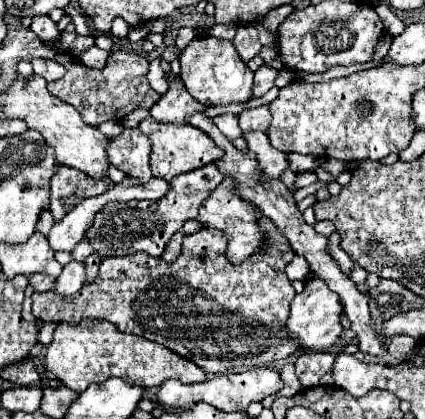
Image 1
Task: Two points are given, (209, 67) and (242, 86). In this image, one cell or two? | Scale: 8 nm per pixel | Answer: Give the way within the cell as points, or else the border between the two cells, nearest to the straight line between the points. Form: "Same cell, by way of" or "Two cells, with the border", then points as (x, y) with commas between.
Same cell, by way of (213, 84)

